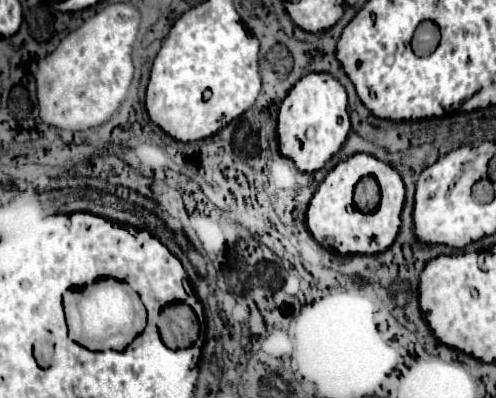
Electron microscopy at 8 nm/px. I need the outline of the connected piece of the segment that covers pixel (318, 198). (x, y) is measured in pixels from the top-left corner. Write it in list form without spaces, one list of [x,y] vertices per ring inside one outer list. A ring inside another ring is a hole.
[[[355,153],[347,161],[341,161],[317,187],[309,209],[307,209],[307,225],[313,237],[327,247],[329,251],[341,255],[373,255],[391,247],[399,233],[401,225],[401,209],[405,201],[405,186],[399,173],[385,161],[379,161],[367,153]],[[365,175],[373,175],[383,191],[383,199],[373,213],[361,213],[353,203],[353,189],[357,181]]]

